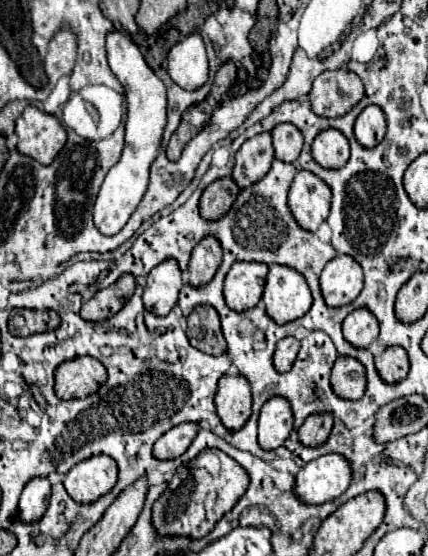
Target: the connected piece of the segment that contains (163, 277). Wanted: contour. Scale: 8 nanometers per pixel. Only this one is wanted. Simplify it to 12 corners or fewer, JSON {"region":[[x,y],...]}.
{"region":[[176,261],[148,273],[144,309],[166,317],[178,301]]}

